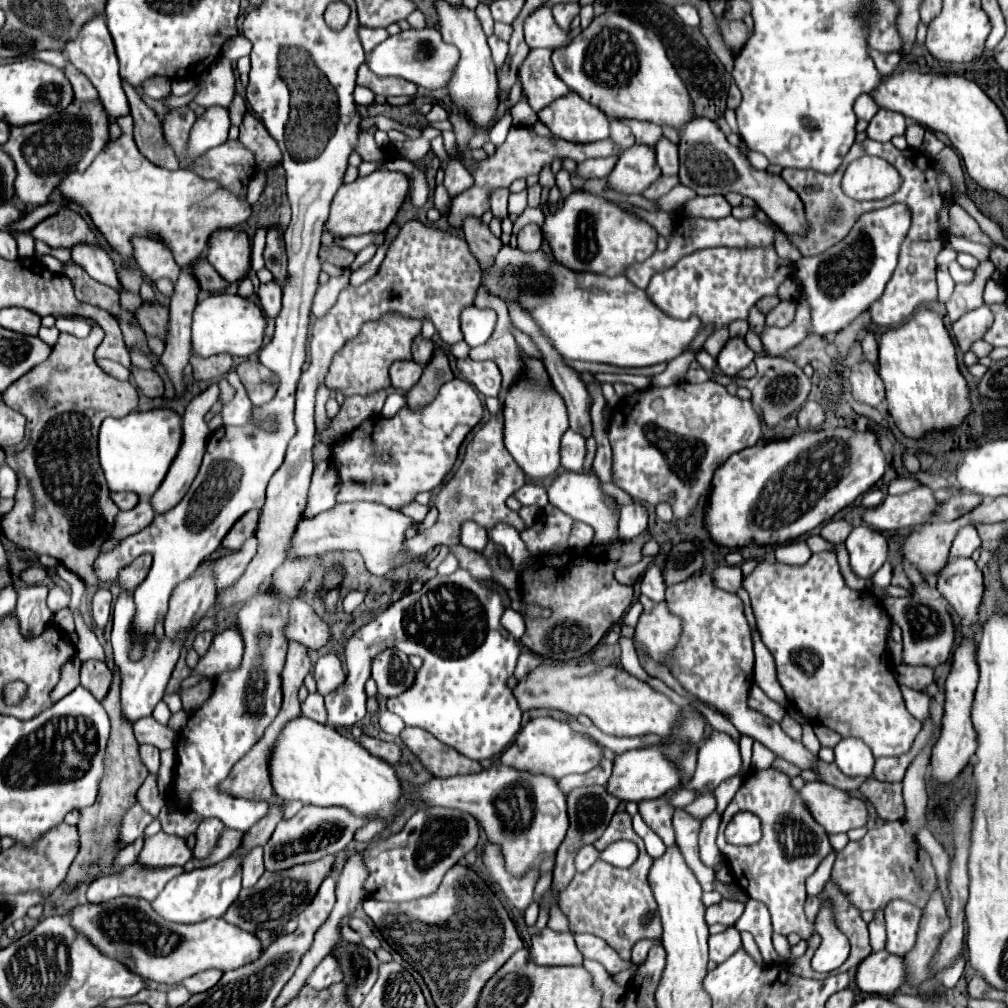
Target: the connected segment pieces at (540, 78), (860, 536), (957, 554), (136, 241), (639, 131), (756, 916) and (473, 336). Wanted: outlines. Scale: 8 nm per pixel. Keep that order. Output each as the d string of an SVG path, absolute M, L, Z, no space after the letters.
M530 50L528 58L520 66L520 82L526 92L528 104L540 112L552 100L558 100L560 96L568 94L568 86L556 76L552 62L550 62L550 50Z
M868 526L854 528L844 544L850 554L852 572L864 580L870 580L874 576L888 554L886 538Z
M964 526L960 528L960 532L954 538L950 556L952 558L970 558L974 554L974 550L978 550L982 546L982 540L976 532L974 526Z
M138 237L132 239L132 244L136 264L148 276L150 282L154 282L162 276L168 276L172 280L176 280L180 276L180 268L176 264L172 252L164 244Z
M624 120L634 136L636 136L636 144L644 144L644 146L656 146L658 140L664 136L662 134L662 128L658 124L652 124L652 122L638 122L638 120Z
M748 900L746 902L746 910L744 914L736 920L734 924L736 930L740 932L750 932L760 948L762 960L766 964L776 964L776 962L784 962L778 958L774 946L772 946L772 924L770 924L770 912L768 908L758 902L758 900Z
M470 306L462 312L462 334L468 346L482 346L494 332L496 314L492 310L480 310Z

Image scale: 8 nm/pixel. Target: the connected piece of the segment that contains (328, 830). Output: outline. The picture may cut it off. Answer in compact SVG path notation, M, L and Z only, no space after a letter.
M304 806L294 818L282 820L276 826L272 838L264 846L264 866L270 872L280 872L280 870L296 866L296 864L320 860L326 854L336 854L352 842L354 830L364 824L366 824L364 818L356 818L344 808Z

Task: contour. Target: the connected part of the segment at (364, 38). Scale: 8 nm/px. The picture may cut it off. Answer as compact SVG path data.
M358 26L358 36L360 36L360 42L362 42L366 54L370 54L370 50L374 46L378 46L382 40L388 38L388 32L380 32L380 30L372 30L372 28L366 28L366 26Z

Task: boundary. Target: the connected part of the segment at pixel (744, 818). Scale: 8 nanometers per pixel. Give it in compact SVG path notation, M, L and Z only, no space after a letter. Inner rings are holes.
M740 812L734 816L734 820L726 828L726 840L734 846L752 846L760 842L762 828L758 816L752 812Z

